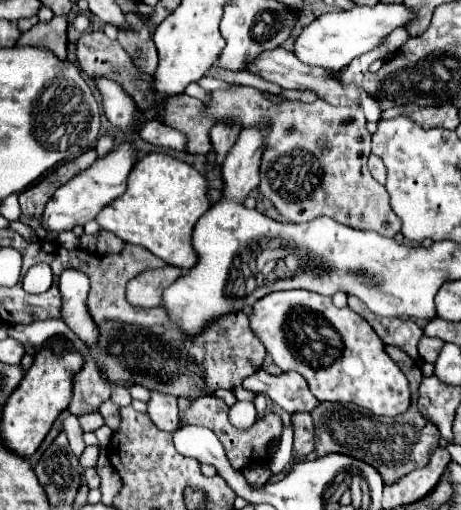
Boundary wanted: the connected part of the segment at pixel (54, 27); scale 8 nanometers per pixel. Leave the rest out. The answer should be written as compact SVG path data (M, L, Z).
M53 17L49 23L37 23L21 35L17 45L31 45L53 51L59 59L65 59L67 51L67 17Z

